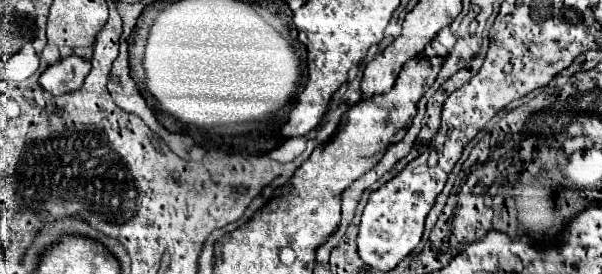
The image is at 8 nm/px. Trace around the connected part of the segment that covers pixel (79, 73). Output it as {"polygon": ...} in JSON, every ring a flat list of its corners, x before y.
{"polygon":[[71,55,67,59,61,59,57,65,47,67,39,77,39,85,53,97,69,95,69,93,81,89,89,71,91,71,89,61,85,61,77,55]]}

